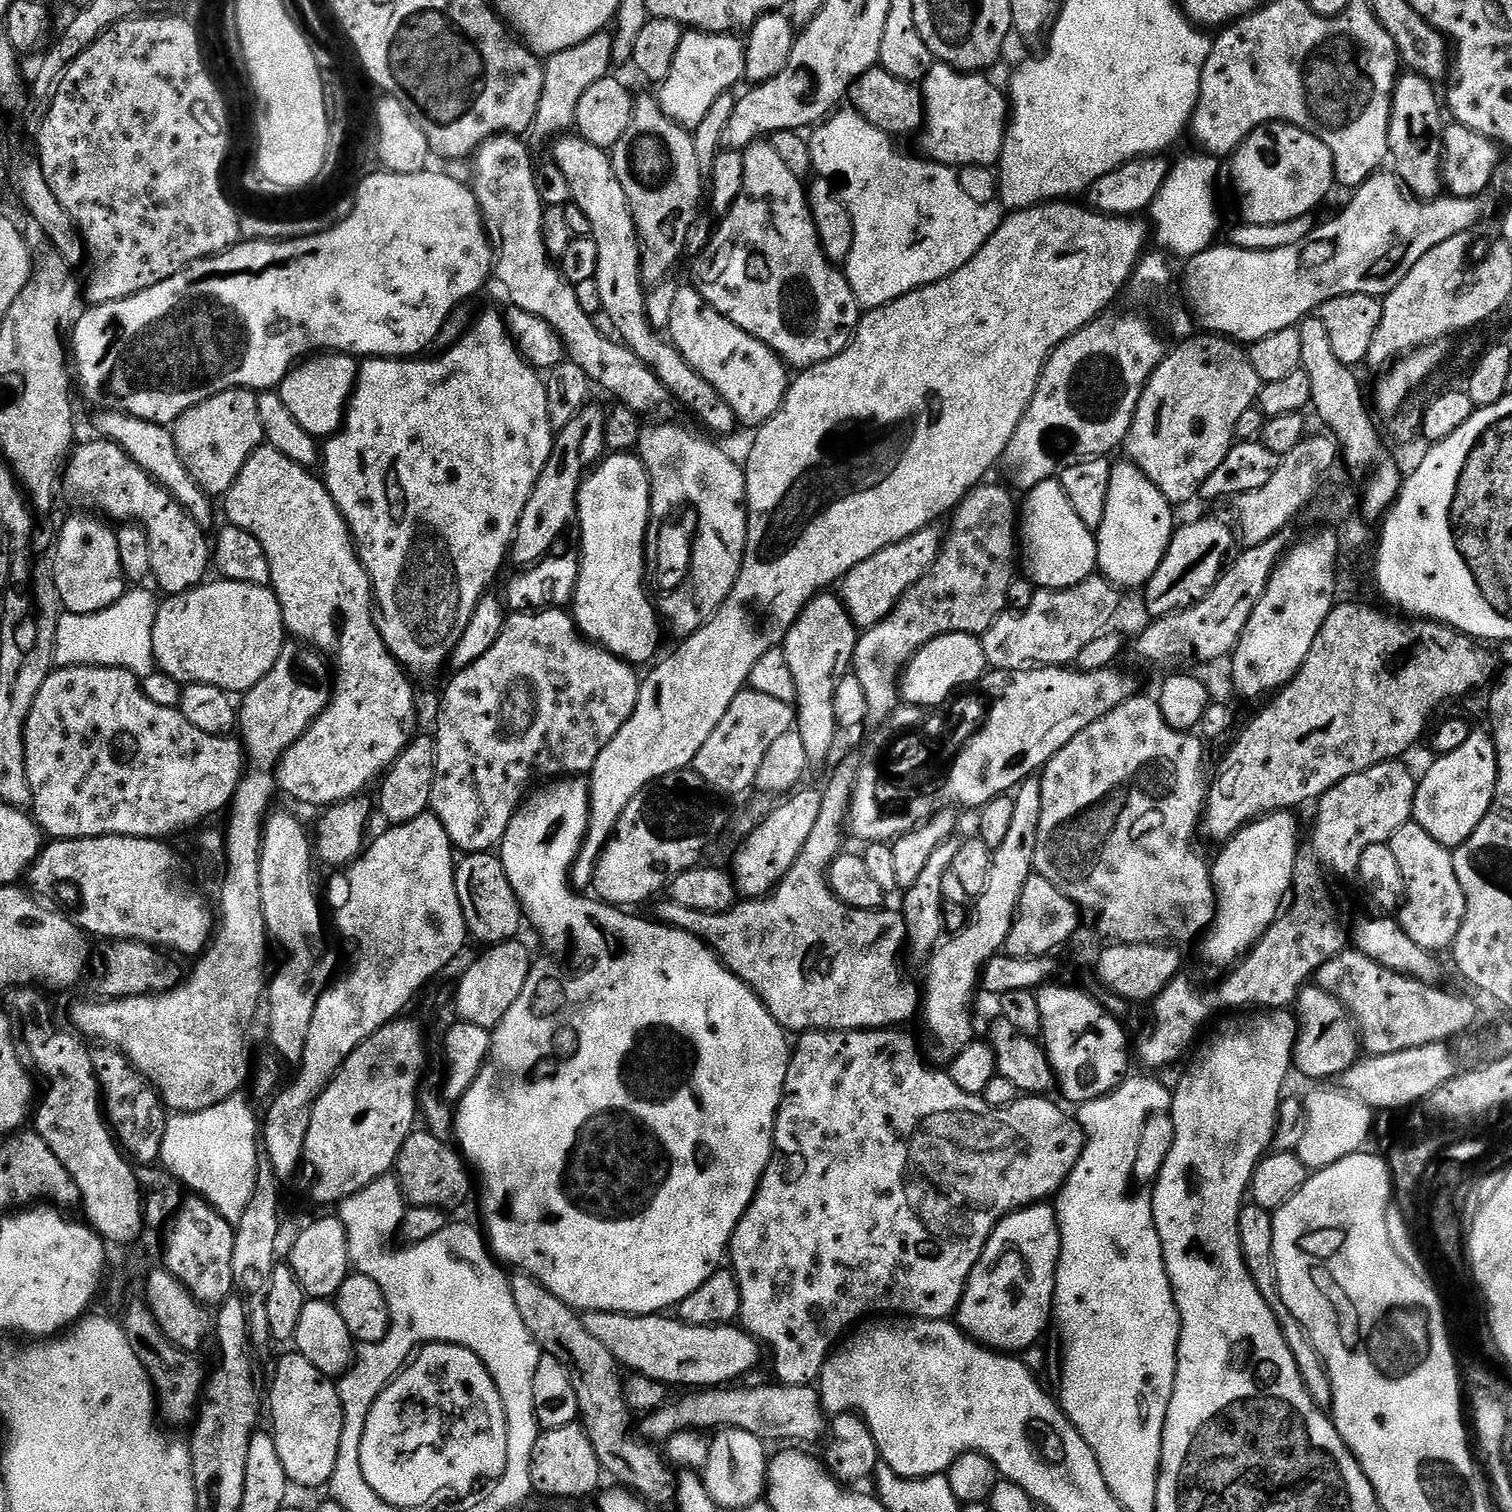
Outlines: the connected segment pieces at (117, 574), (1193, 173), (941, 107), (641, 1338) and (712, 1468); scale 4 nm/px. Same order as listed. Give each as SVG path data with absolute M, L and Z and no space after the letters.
M88 514L76 515L80 516L72 516L65 524L59 525L50 563L63 611L94 614L98 610L114 606L122 599L126 591L126 581L122 562L118 559L116 528L109 526L103 519L93 518Z
M1207 154L1184 156L1168 169L1162 190L1154 198L1150 209L1151 231L1165 253L1191 258L1213 247L1220 228L1220 208L1216 205L1216 179L1220 176L1217 157Z
M933 63L922 81L926 127L919 137L919 151L927 159L957 170L971 164L992 166L999 161L1010 123L1010 100L988 78L984 74L958 72L948 64Z
M590 1312L583 1317L584 1329L600 1343L605 1351L612 1355L613 1360L621 1369L629 1368L629 1373L655 1380L658 1384L673 1386L685 1384L688 1390L707 1390L740 1382L747 1372L756 1368L760 1360L757 1343L736 1326L717 1326L714 1328L694 1328L681 1322L671 1320L668 1314L651 1316L625 1316L621 1312Z
M721 1428L713 1436L716 1437L711 1437L708 1460L702 1469L702 1479L712 1501L722 1510L746 1510L752 1504L761 1503L766 1492L770 1463L769 1453L764 1453L765 1441L737 1428Z

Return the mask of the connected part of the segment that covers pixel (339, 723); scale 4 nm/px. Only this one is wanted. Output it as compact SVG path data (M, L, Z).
M262 446L242 466L242 474L230 486L230 490L224 493L222 503L224 503L224 512L228 515L227 523L233 528L246 530L246 534L254 534L258 542L262 542L262 550L266 550L266 558L270 562L271 589L276 593L280 609L284 615L284 626L289 633L292 632L297 641L327 654L334 661L334 691L332 701L326 706L323 714L308 727L302 739L297 742L293 748L285 750L281 756L278 767L275 769L276 783L279 791L288 796L293 796L296 800L301 800L304 804L313 804L319 810L327 809L333 804L345 804L347 800L354 800L365 795L364 791L368 787L375 785L383 777L384 773L392 767L392 763L404 753L404 747L414 739L416 728L416 696L412 693L412 684L407 680L405 669L390 654L386 642L381 638L380 631L376 628L377 613L374 611L374 597L372 595L372 583L362 566L359 555L356 551L352 534L348 530L348 523L344 520L343 514L336 509L336 503L324 486L323 479L312 477L313 473L300 464L294 463L286 454L274 450L270 446Z

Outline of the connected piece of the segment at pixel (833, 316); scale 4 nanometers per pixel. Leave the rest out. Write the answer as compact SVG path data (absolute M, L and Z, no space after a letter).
M771 142L754 143L744 149L743 154L746 178L742 178L742 194L738 194L734 206L728 211L727 216L719 221L715 231L711 233L710 239L712 241L705 246L704 253L697 258L696 265L692 268L693 281L691 280L691 283L710 307L718 310L718 314L722 314L730 322L734 322L734 326L746 330L746 334L750 334L768 346L770 350L777 352L789 369L803 370L812 368L816 364L826 362L838 355L839 352L845 352L848 349L852 335L855 334L856 328L860 325L862 309L854 298L854 290L848 284L847 275L839 267L833 266L827 254L822 250L820 239L818 238L818 230L814 226L812 212L808 209L808 194L802 181L794 174L790 174L790 170L786 167L786 162L782 162L782 158L778 158L778 150L774 150Z

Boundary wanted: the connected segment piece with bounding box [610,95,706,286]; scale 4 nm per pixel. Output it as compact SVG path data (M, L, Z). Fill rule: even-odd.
M655 95L652 96L639 96L635 97L632 105L632 121L630 126L626 126L626 134L622 134L622 138L618 138L618 142L610 149L610 155L612 158L612 169L614 174L618 174L618 182L622 182L622 190L626 194L626 202L630 202L630 210L632 211L632 217L636 223L636 229L640 235L640 246L642 249L642 275L644 277L644 283L648 286L656 286L661 283L669 274L668 271L675 266L680 260L680 255L684 252L684 247L688 244L688 231L691 233L695 229L696 221L701 215L700 212L700 195L705 195L706 192L706 180L702 175L702 169L698 162L698 154L694 154L694 142L692 141L692 132L689 129L681 128L680 125L673 123L672 120L668 120L662 110L660 109L659 99Z

